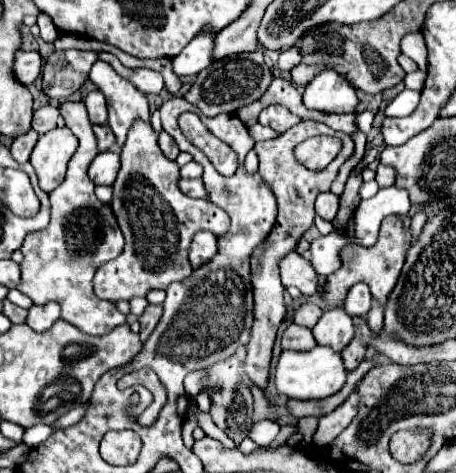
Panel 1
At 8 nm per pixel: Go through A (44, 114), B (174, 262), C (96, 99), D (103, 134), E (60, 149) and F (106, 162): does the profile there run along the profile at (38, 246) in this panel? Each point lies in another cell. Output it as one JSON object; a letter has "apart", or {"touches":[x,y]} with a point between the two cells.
{"A":{"touches":[58,109]},"B":{"touches":[110,260]},"C":{"touches":[87,113]},"D":{"touches":[95,138]},"E":{"touches":[70,158]},"F":{"touches":[88,168]}}

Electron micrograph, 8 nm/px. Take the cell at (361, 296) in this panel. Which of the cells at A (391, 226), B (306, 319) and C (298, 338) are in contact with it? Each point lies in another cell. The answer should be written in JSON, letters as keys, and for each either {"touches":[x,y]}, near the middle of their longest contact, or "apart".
{"A":{"touches":[357,283]},"B":"apart","C":"apart"}

